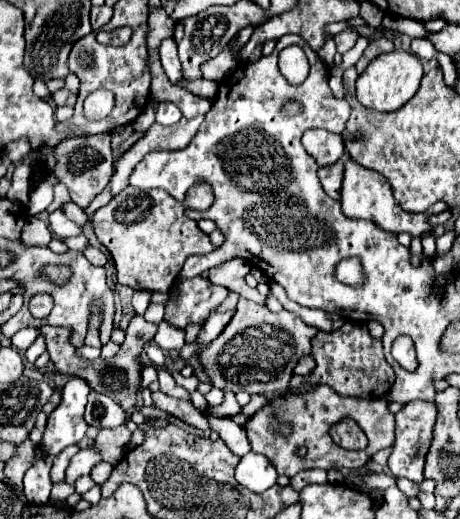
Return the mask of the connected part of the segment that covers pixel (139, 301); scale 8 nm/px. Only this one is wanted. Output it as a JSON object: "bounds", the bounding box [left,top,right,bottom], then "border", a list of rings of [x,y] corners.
{"bounds":[132,291,150,315],"border":[[[136,291],[136,293],[134,293],[132,305],[134,305],[136,313],[144,315],[144,311],[148,309],[148,299],[150,299],[150,293],[148,293],[148,291]]]}

